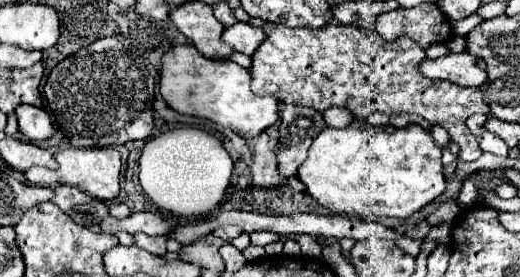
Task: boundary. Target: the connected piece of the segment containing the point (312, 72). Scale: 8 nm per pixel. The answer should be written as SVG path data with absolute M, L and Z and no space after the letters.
M265 23L263 33L265 39L251 57L255 93L273 95L285 103L315 107L317 111L345 107L361 119L367 119L375 111L389 117L417 113L449 133L451 141L461 147L461 161L475 161L483 153L465 123L471 113L487 113L479 89L423 77L415 69L425 57L423 49L405 51L407 47L419 47L413 39L401 37L397 41L383 41L383 37L369 27L335 23L321 29L287 29L283 25Z

